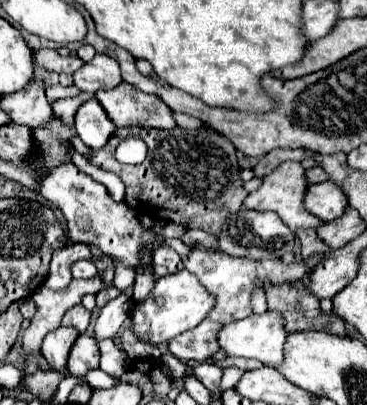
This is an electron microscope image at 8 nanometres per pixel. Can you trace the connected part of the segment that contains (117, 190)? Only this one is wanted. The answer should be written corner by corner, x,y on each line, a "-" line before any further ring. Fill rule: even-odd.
70,149
70,157
72,157
72,163
76,163
76,167
80,171
84,171
90,177
94,177
96,181
100,181
108,189
108,193
112,195
114,201
124,201
124,183
116,175
112,175
108,171
102,171
102,169
94,167
94,165
90,165
80,153
76,153
76,149

